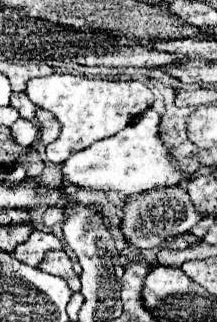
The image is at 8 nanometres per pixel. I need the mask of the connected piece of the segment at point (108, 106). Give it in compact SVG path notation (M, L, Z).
M49 75L39 79L29 79L25 95L39 107L57 117L61 123L59 137L47 145L47 159L53 163L63 163L69 155L89 147L93 141L105 139L119 133L129 125L139 113L151 107L153 93L147 85L139 81L107 81L97 77L81 75Z

